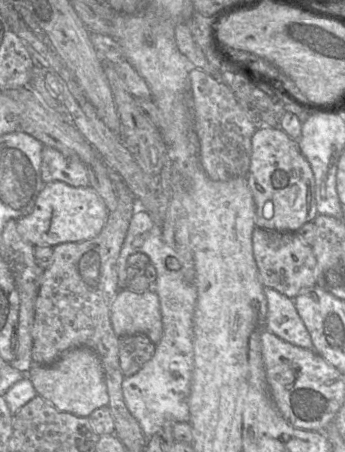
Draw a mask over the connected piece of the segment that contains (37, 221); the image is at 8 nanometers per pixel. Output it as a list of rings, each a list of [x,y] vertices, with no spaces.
[[[64,182],[47,183],[39,193],[33,210],[16,220],[17,232],[33,246],[54,247],[66,242],[80,242],[96,237],[104,227],[108,209],[91,186],[73,187]]]

